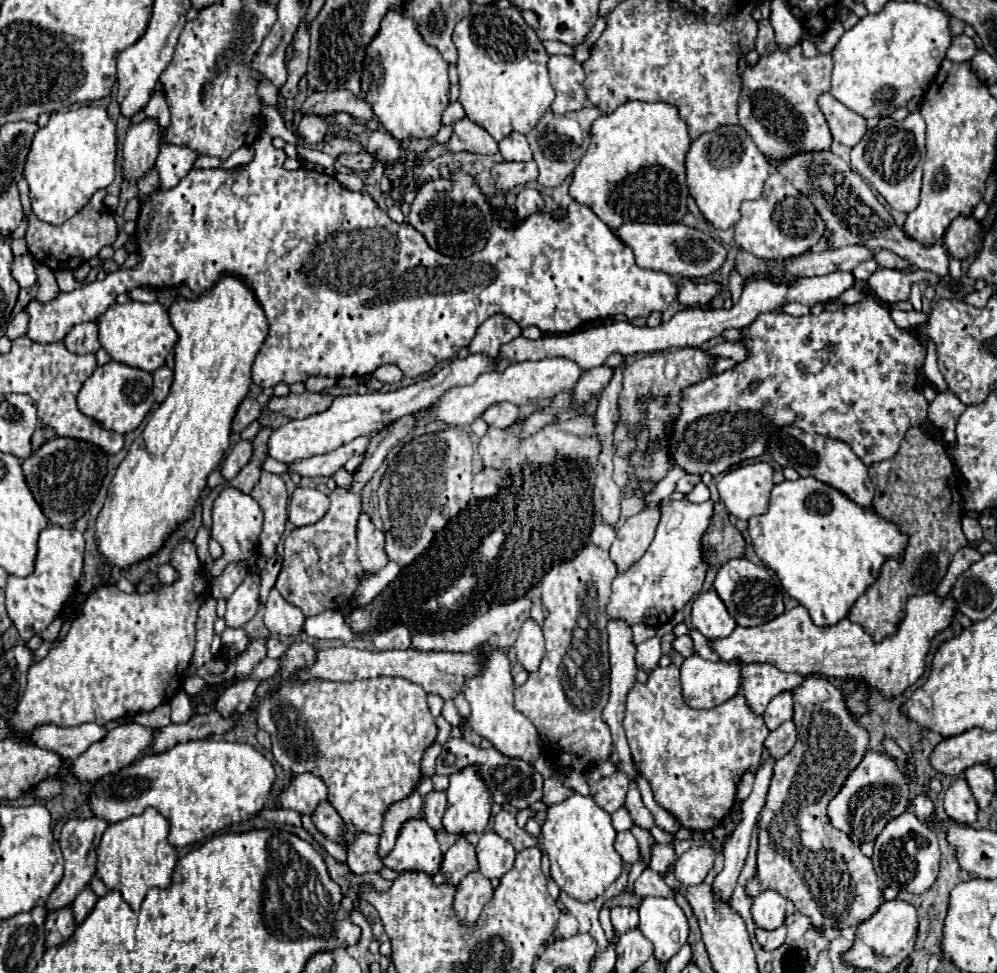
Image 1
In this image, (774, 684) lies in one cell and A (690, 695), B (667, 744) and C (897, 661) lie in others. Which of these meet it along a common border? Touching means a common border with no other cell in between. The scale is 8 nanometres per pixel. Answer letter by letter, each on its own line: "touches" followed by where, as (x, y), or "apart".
A: touches (741, 678)
B: touches (749, 706)
C: touches (775, 667)

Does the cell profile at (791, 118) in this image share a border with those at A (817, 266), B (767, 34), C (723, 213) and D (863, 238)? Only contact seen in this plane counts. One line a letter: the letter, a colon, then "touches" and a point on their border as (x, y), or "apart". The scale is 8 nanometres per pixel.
A: apart
B: touches (770, 53)
C: touches (756, 145)
D: touches (799, 152)

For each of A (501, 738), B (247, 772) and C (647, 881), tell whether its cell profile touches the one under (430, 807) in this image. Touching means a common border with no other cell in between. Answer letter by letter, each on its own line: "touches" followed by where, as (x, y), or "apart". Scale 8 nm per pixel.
A: apart
B: apart
C: apart

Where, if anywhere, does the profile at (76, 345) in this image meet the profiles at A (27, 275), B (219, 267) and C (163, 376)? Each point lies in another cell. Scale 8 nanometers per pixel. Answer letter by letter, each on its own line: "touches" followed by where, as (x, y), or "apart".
A: apart
B: touches (76, 325)
C: apart

